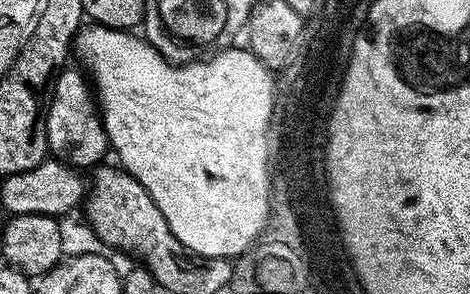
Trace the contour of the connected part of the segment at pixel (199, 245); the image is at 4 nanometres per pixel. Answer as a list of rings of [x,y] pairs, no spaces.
[[[88,24],[77,33],[74,39],[74,54],[84,61],[86,69],[92,73],[96,86],[100,89],[100,106],[98,102],[98,118],[102,123],[104,135],[109,147],[120,157],[119,165],[142,188],[148,190],[148,195],[158,204],[162,216],[170,224],[170,232],[182,240],[182,244],[193,254],[200,254],[203,258],[227,258],[235,260],[248,248],[249,239],[256,230],[260,230],[260,218],[264,218],[264,118],[268,118],[268,78],[264,78],[264,70],[256,66],[255,61],[248,58],[248,54],[215,54],[209,62],[184,62],[175,66],[167,62],[158,51],[152,47],[151,41],[137,36],[127,30],[112,30],[108,26]]]

